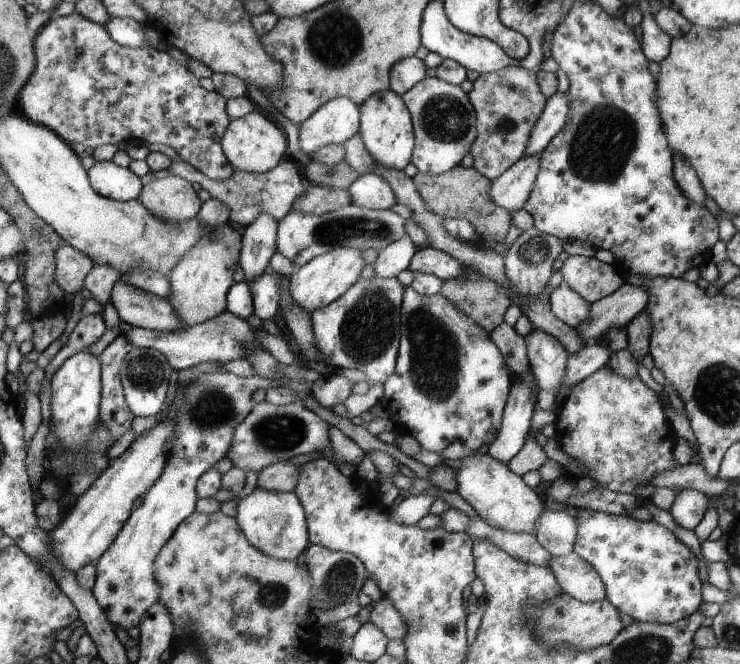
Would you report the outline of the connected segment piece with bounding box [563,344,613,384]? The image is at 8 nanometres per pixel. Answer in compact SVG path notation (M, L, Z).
M586 344L578 354L569 354L563 384L580 383L582 379L601 369L612 353L604 344Z

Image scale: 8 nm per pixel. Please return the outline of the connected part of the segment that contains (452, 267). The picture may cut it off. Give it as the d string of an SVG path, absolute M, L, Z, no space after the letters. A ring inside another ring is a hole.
M432 247L418 250L408 264L408 270L422 272L422 274L433 274L445 280L460 278L470 271L469 269L464 270L464 265L459 263L458 259Z

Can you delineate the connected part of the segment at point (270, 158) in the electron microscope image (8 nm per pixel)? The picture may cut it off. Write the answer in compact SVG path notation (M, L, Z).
M255 108L250 114L230 121L225 130L225 136L222 137L221 146L234 170L265 173L272 170L284 156L286 138L284 138L284 132L272 120L268 120Z

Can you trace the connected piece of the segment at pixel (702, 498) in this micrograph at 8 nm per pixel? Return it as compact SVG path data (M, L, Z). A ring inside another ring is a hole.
M694 489L679 490L669 512L677 525L694 530L696 525L702 522L708 504L710 496L703 492Z

